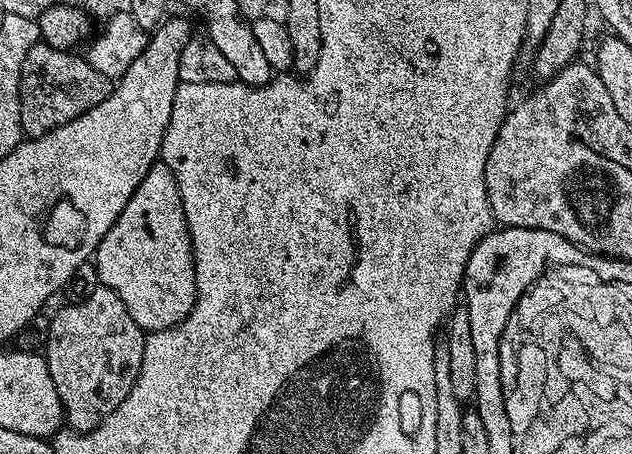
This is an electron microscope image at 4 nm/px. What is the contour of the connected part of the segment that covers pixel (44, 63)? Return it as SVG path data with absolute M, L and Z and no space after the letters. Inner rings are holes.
M38 43L23 55L19 95L21 96L21 132L26 138L47 135L71 119L79 119L83 111L99 107L113 93L114 82L103 71L95 71L80 52L56 49Z

